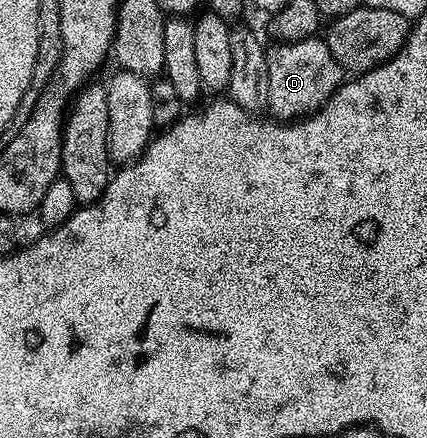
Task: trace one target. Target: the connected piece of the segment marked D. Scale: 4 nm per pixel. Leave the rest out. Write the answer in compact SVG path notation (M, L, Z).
M323 38L299 39L293 43L273 42L267 48L266 64L269 70L270 93L267 110L277 120L295 121L318 111L320 106L346 82L346 72L338 61L334 61L334 53L330 53L327 42Z

